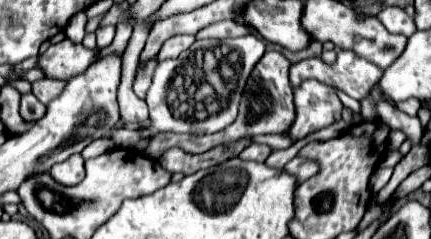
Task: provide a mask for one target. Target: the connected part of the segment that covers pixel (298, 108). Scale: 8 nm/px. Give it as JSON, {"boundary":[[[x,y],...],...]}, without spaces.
{"boundary":[[[307,80],[295,90],[295,120],[283,136],[297,142],[341,120],[341,100],[335,90],[317,80]]]}

